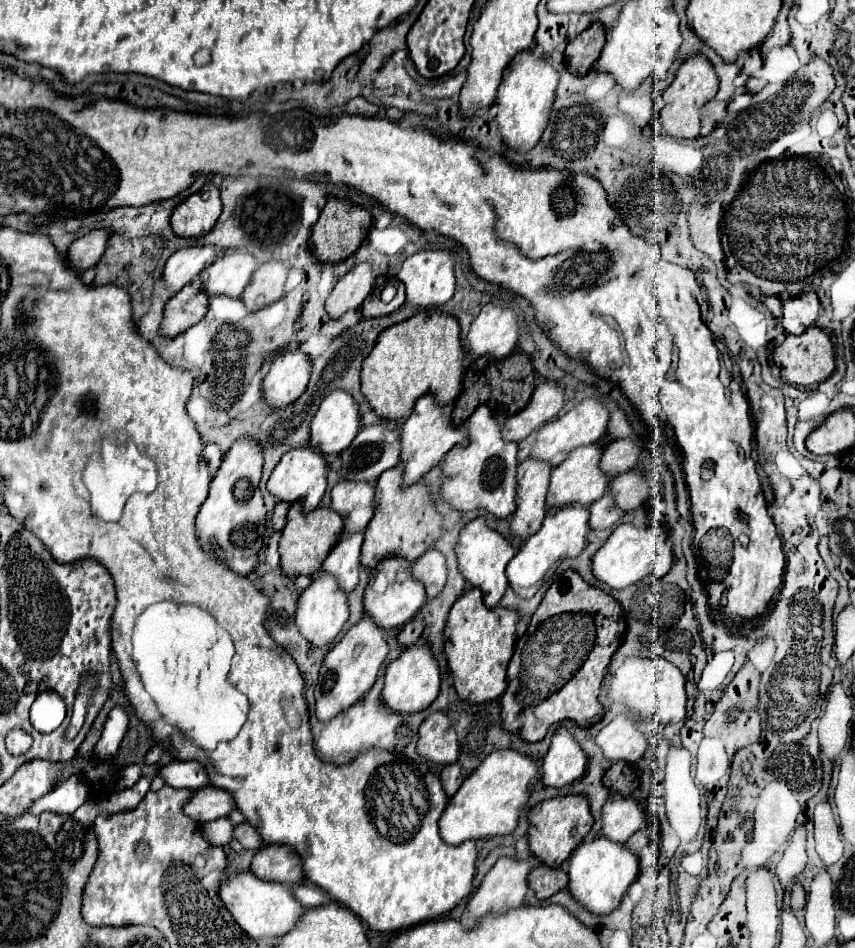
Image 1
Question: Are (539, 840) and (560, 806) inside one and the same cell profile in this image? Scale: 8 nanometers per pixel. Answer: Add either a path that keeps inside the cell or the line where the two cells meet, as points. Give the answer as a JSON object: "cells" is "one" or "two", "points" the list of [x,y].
{"cells":"one","points":[[549,824]]}

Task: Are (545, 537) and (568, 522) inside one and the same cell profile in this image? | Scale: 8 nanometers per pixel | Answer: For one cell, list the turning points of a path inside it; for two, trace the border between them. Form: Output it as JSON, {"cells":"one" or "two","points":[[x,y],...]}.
{"cells":"one","points":[[558,530]]}

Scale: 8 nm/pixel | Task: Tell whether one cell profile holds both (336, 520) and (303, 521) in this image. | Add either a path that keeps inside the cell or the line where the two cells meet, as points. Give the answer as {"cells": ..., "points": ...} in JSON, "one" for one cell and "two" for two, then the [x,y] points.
{"cells":"one","points":[[305,530]]}

